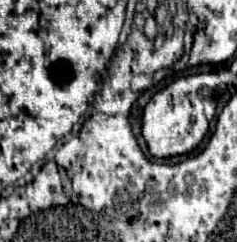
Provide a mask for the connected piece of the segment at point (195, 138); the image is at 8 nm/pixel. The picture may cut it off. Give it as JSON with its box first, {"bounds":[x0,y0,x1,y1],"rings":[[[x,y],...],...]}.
{"bounds":[141,72,221,159],"rings":[[[217,72],[187,75],[175,79],[171,85],[153,95],[153,99],[143,109],[141,119],[141,135],[149,147],[149,153],[157,159],[177,157],[191,153],[207,135],[209,123],[215,115],[215,99],[213,90],[221,88],[221,80]]]}

